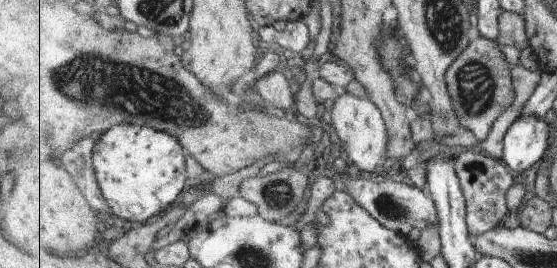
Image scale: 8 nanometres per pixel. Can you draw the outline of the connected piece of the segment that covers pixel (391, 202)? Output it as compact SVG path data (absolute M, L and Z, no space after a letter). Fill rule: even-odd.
M349 175L345 177L335 177L335 180L338 182L339 188L345 188L363 208L367 208L369 212L373 214L373 216L377 217L377 220L380 220L385 228L393 229L393 232L401 233L408 237L409 232L413 230L413 228L417 227L420 231L425 230L425 228L437 228L440 230L441 222L439 222L439 214L437 214L437 206L435 206L435 200L432 200L432 196L425 194L421 188L417 188L417 186L408 182L405 178L389 178L384 181L379 181L375 177L372 176L362 176L362 178L358 178L357 175Z

